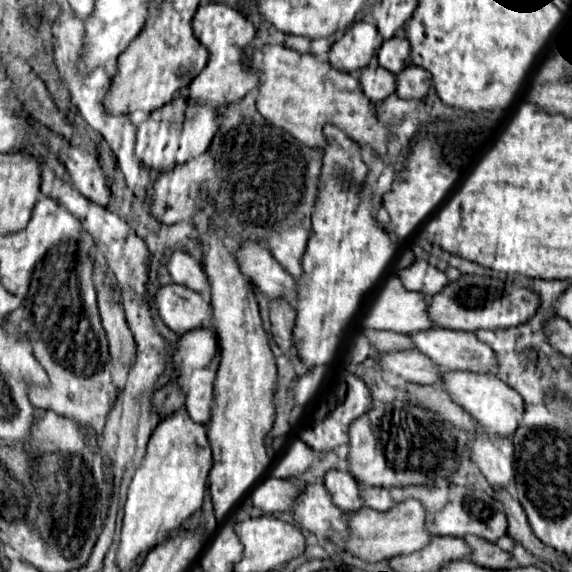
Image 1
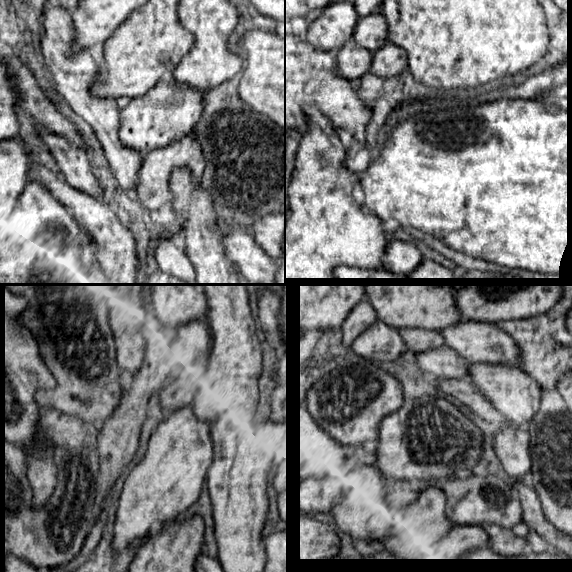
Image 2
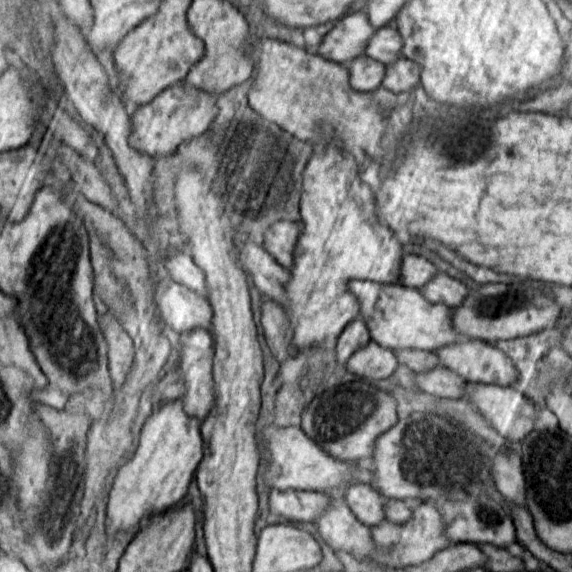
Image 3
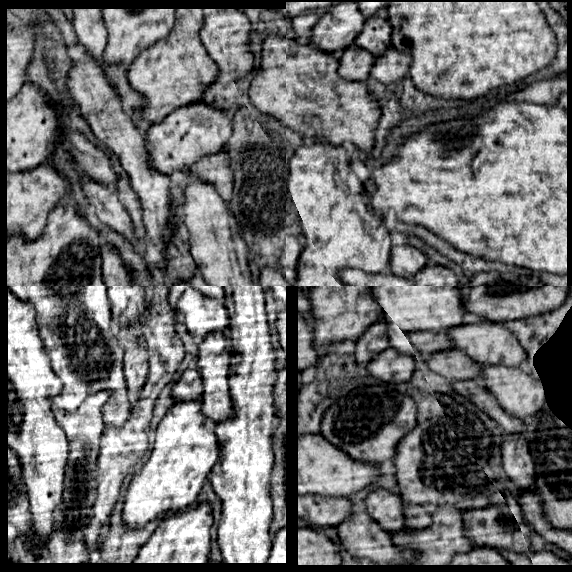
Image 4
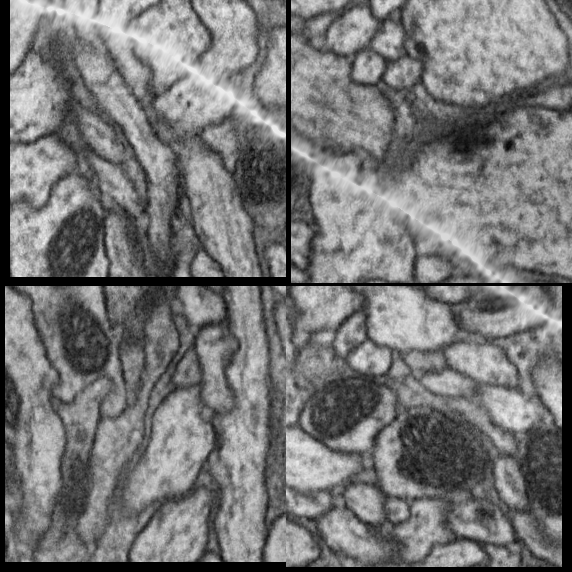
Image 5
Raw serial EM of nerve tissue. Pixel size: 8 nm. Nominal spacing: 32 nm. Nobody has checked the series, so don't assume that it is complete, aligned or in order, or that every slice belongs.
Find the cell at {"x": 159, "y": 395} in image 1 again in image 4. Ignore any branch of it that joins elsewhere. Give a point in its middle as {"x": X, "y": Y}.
{"x": 190, "y": 387}

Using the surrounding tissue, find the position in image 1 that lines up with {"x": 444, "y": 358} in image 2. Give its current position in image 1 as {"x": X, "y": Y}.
{"x": 417, "y": 364}

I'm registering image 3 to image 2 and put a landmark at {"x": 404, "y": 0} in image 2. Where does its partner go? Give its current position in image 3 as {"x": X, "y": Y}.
{"x": 415, "y": 12}

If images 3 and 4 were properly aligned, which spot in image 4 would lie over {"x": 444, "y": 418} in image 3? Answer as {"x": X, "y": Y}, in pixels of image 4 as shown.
{"x": 449, "y": 398}

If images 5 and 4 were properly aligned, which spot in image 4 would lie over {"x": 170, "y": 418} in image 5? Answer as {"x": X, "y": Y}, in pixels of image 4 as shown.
{"x": 174, "y": 429}

